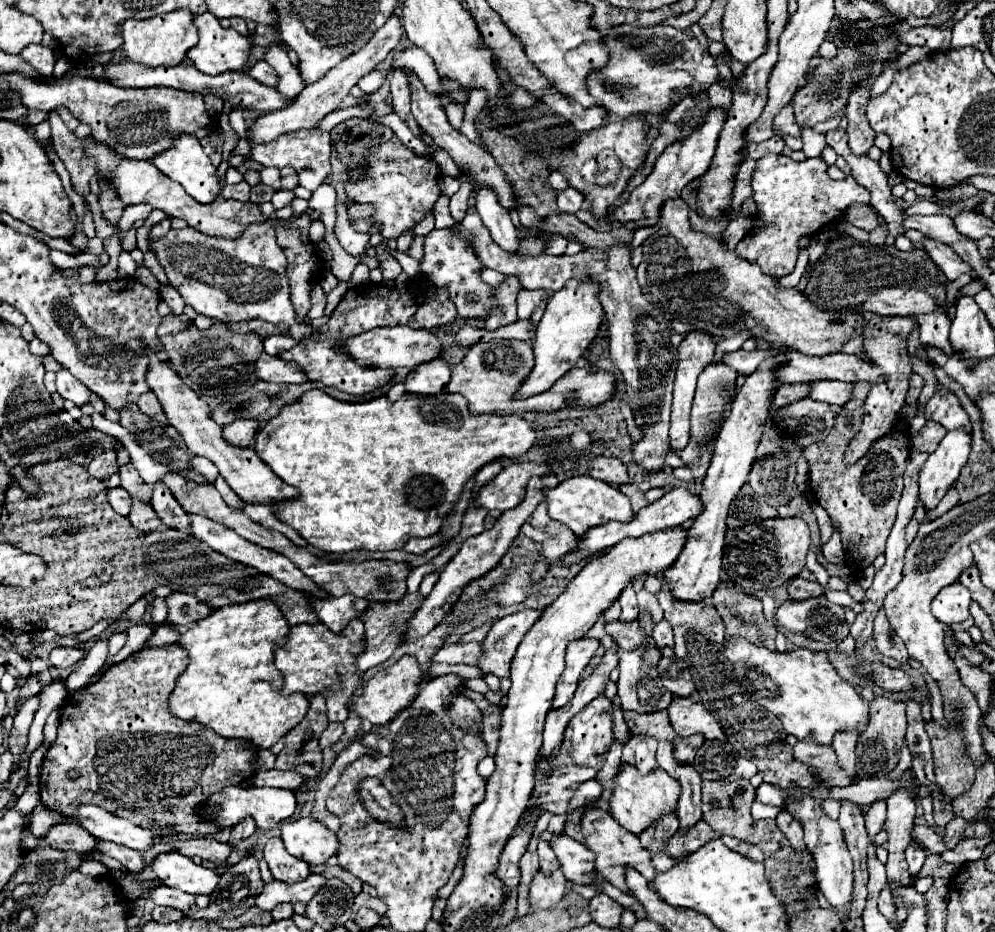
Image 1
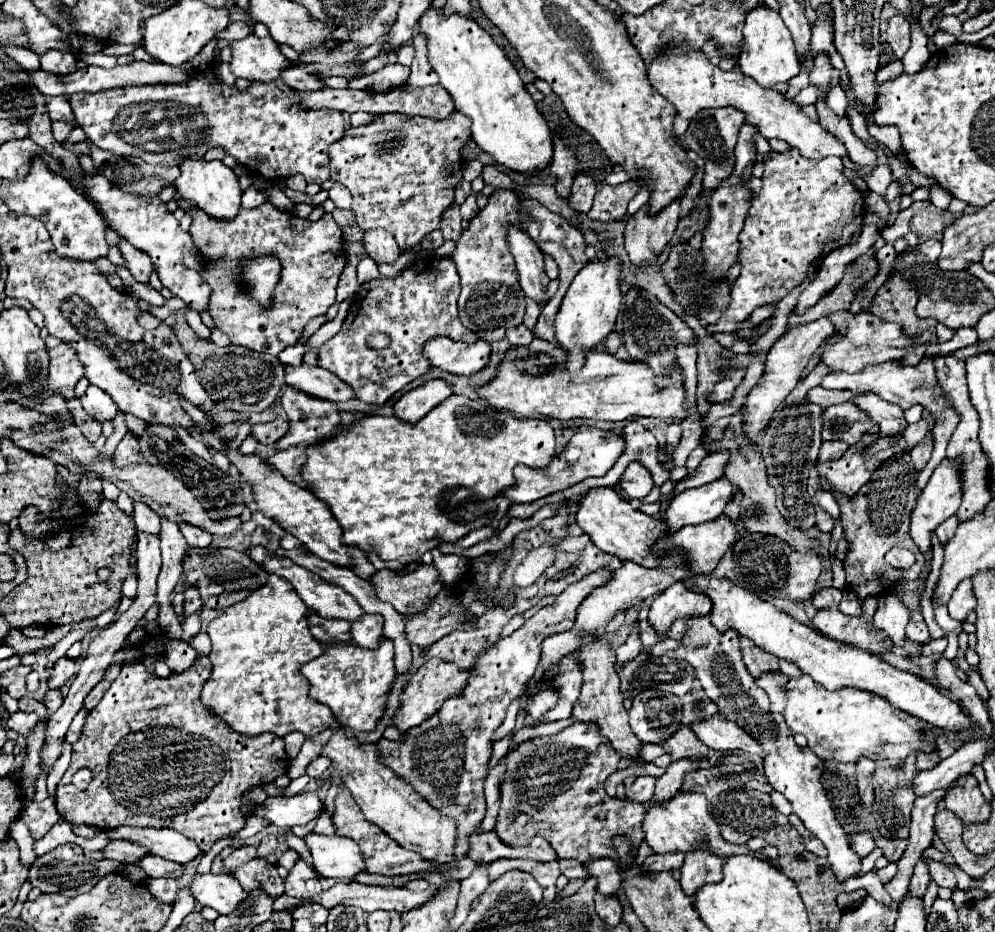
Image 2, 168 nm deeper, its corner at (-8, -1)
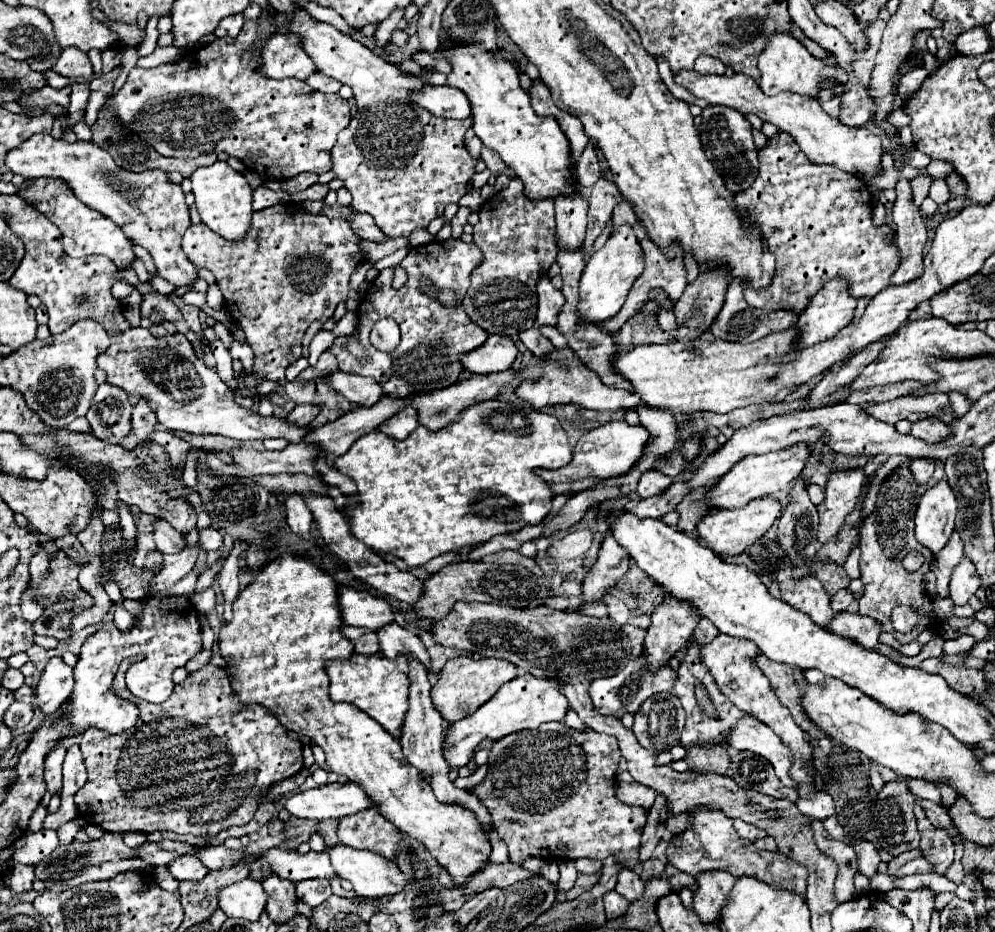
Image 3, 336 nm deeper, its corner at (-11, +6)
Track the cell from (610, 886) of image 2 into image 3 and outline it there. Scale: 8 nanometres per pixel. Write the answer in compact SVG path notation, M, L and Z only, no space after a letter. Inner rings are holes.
M622 868L620 872L618 872L618 882L616 882L616 888L614 888L620 896L624 896L624 898L628 898L630 902L632 900L638 900L640 896L642 896L642 892L644 892L644 882L640 880L640 876L634 872L634 870L630 870L630 868Z

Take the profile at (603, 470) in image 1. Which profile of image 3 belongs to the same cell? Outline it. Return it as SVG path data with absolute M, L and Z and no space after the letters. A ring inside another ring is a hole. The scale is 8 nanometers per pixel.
M648 470L646 474L642 474L642 478L638 480L638 496L640 498L650 498L654 494L660 494L664 492L668 486L670 486L672 478L658 472L658 470Z

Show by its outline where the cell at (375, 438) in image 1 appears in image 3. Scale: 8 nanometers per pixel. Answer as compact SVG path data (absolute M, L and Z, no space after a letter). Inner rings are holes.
M486 400L462 410L462 418L440 430L418 426L406 440L390 438L374 430L358 438L334 466L350 476L358 486L358 498L346 496L346 514L352 534L372 550L402 558L408 566L424 562L462 546L482 544L496 534L516 532L526 524L538 524L548 512L552 492L546 482L534 476L534 468L562 468L572 458L566 432L552 414L544 414L526 404Z

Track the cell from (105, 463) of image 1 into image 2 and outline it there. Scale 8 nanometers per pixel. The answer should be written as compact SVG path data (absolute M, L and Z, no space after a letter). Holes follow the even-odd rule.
M129 431L115 451L115 465L131 465L131 463L139 461L139 455L141 455L139 437Z

